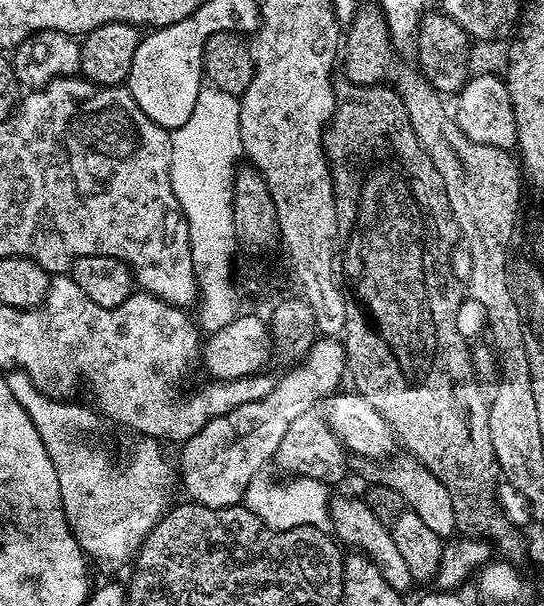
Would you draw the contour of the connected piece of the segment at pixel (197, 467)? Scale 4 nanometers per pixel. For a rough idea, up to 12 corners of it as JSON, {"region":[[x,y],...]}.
{"region":[[289,367],[181,447],[186,496],[239,505],[289,425],[325,400]]}

